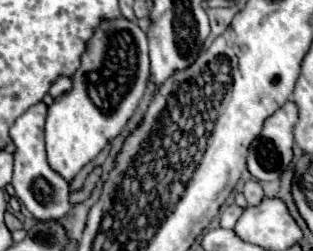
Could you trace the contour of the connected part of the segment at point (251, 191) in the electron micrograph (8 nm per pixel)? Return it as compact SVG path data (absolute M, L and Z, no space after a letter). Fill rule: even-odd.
M250 180L250 182L244 184L244 196L246 196L248 206L258 206L264 198L264 192L262 192L262 188L256 180Z

